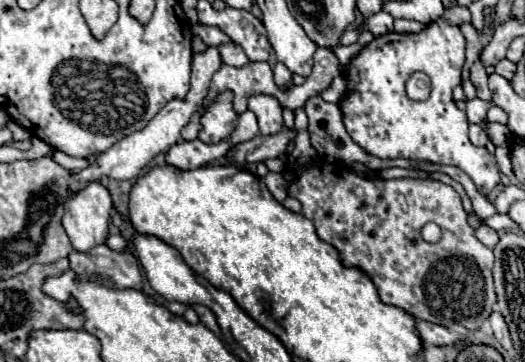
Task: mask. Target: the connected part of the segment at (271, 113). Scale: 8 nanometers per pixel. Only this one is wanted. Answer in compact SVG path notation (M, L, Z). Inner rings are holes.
M252 96L248 100L248 108L258 116L260 132L262 134L278 134L284 128L282 110L274 96Z

